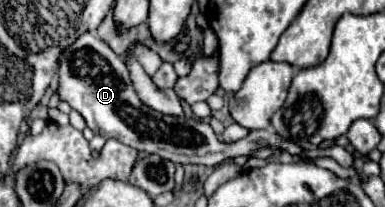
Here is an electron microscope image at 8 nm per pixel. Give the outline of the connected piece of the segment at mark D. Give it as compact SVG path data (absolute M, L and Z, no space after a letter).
M94 33L80 35L70 47L62 51L56 69L56 81L56 93L60 101L66 101L72 109L76 109L96 135L102 135L106 139L114 137L124 145L130 145L138 151L160 155L162 159L168 159L172 163L216 167L222 161L234 159L238 155L250 155L260 147L280 149L290 155L304 153L304 149L298 143L286 141L284 137L276 135L272 127L266 131L250 131L244 139L236 143L222 143L216 139L212 127L204 121L188 117L170 117L152 111L150 107L144 107L144 103L140 103L132 87L126 63Z

